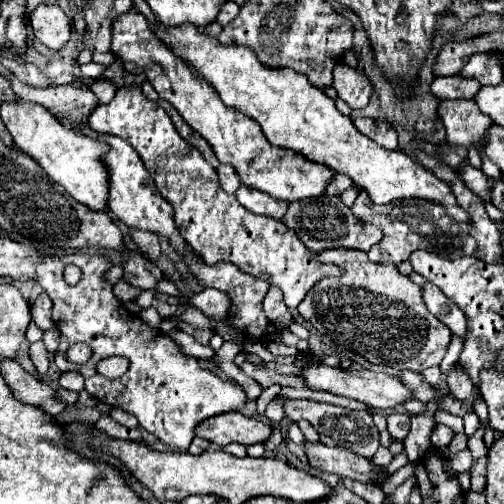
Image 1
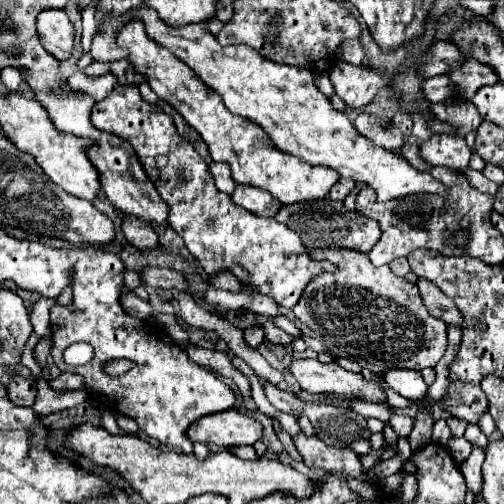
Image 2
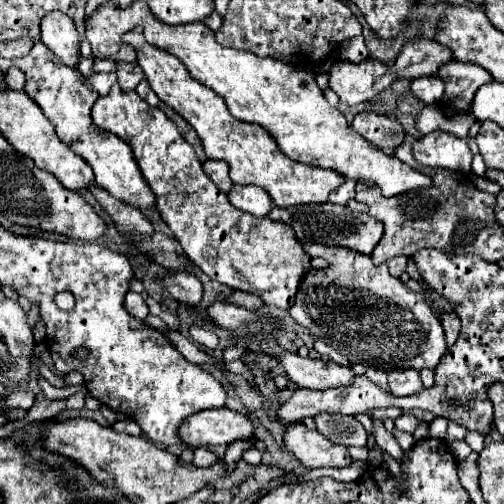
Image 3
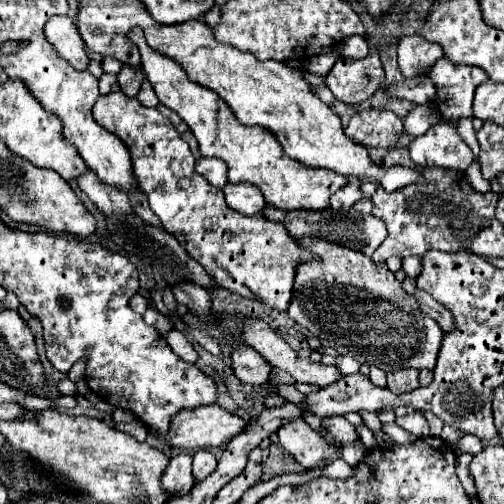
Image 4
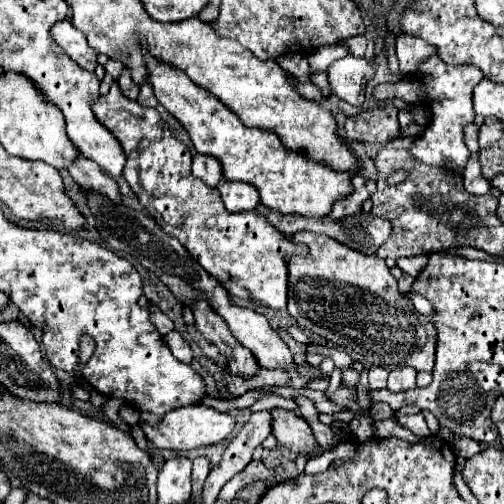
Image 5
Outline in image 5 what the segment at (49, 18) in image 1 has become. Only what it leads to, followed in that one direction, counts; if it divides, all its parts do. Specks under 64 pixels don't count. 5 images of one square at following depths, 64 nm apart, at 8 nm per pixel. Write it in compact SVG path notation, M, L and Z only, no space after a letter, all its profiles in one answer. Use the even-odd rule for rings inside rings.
M68 18L60 20L52 26L52 38L72 58L72 62L76 62L82 70L94 72L96 52L88 46L86 36L80 30L76 30Z

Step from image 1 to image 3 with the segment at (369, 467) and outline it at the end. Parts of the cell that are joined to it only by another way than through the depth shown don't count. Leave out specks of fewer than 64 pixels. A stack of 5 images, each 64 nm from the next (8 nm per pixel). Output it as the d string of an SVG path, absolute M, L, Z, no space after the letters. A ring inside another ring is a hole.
M300 422L286 428L284 442L286 442L286 448L292 450L294 456L306 468L322 468L322 466L346 468L346 466L352 466L354 462L344 446L332 444L320 432L308 430Z

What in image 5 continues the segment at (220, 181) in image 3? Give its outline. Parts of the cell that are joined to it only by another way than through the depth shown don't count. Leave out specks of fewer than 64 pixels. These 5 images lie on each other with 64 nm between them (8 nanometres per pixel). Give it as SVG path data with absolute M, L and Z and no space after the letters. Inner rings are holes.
M202 154L194 156L192 174L202 178L208 186L216 186L224 178L222 168L220 168L220 160L216 160L214 156L202 156Z

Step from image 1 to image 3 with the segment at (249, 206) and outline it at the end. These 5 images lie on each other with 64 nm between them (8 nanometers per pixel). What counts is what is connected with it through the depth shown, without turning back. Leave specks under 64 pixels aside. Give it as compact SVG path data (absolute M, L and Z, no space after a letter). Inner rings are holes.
M234 186L228 192L228 200L244 212L250 212L252 216L264 218L272 210L272 198L258 186Z

